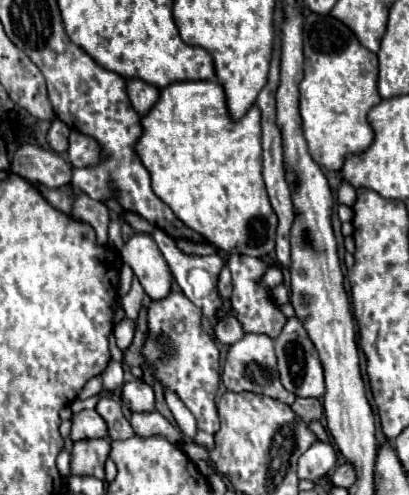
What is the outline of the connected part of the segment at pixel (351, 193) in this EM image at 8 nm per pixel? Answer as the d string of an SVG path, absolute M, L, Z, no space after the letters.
M342 184L340 188L338 188L338 204L344 204L344 206L352 206L354 202L356 202L356 190L350 186L350 184Z

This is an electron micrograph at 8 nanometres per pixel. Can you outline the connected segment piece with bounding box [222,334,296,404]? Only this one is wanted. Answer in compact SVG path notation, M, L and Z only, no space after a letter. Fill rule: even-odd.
M244 334L242 340L232 344L230 350L228 350L228 356L226 356L222 378L224 378L224 386L230 392L244 392L244 390L256 392L256 394L264 394L264 396L276 398L280 402L286 402L286 404L292 404L294 398L296 398L292 392L288 392L282 386L282 382L278 378L272 338L266 336L266 334Z

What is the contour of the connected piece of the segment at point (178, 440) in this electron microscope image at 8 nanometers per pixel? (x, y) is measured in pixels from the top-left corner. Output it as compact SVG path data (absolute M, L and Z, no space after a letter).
M152 410L152 412L134 412L132 420L130 420L132 428L136 434L142 436L150 436L150 434L162 434L166 438L170 438L170 442L174 444L182 444L182 434L180 430L176 430L160 412Z

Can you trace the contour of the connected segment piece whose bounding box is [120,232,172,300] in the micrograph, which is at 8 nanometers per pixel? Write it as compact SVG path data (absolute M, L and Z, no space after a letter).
M132 234L120 254L152 300L160 300L170 292L170 268L150 234Z

